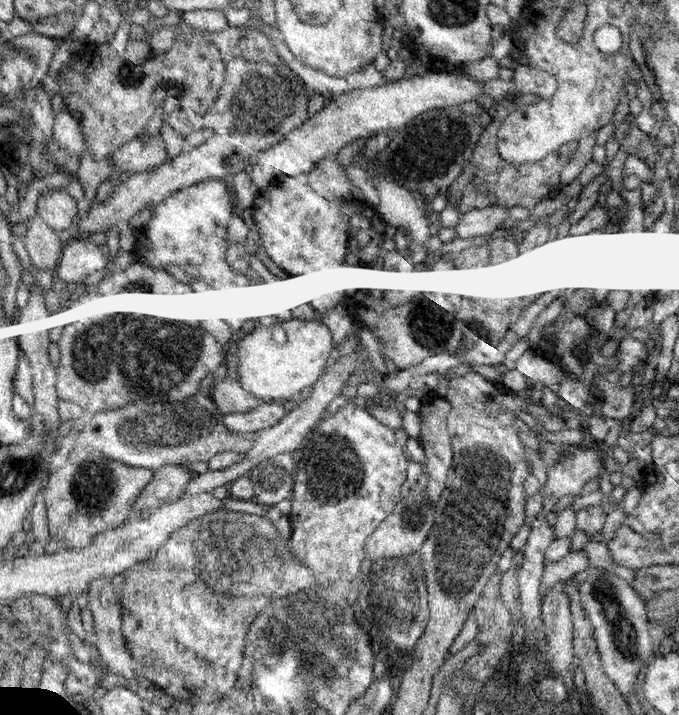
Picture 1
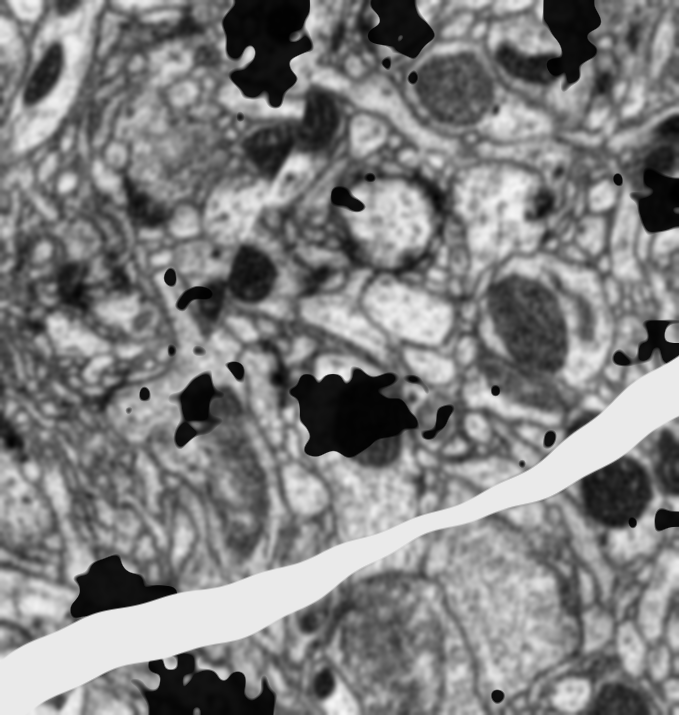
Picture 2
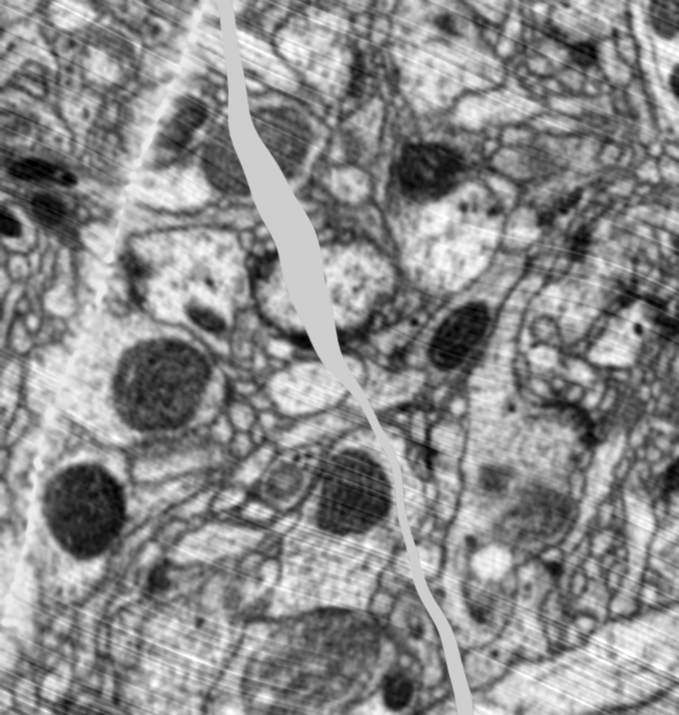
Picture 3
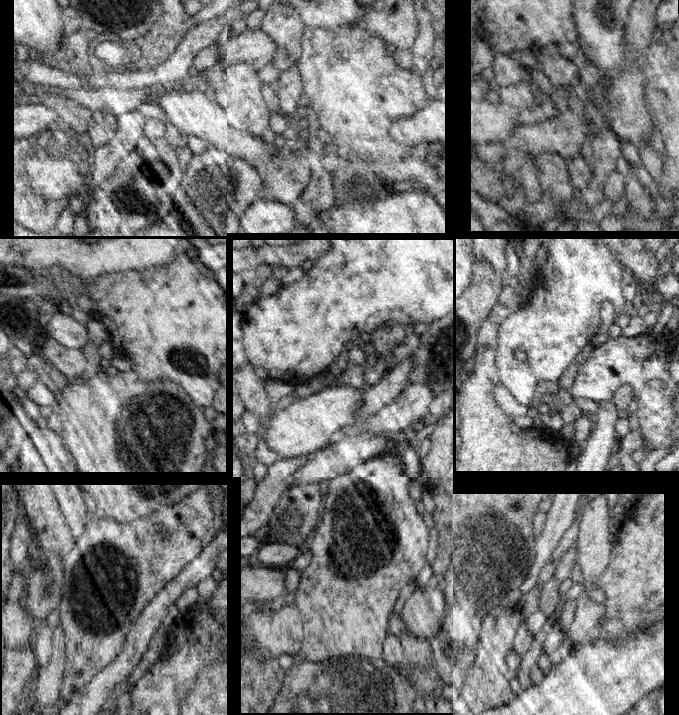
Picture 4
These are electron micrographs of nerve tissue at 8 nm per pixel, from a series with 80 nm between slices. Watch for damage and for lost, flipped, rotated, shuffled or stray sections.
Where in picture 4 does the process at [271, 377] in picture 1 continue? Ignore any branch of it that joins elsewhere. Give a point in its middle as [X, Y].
[305, 427]

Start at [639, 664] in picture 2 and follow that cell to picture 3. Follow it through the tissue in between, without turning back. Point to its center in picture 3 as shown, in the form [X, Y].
[56, 683]

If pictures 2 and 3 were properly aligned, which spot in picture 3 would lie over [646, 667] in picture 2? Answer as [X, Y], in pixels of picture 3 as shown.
[37, 714]

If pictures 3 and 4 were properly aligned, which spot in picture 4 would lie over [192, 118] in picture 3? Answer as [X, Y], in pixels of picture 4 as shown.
[158, 181]

